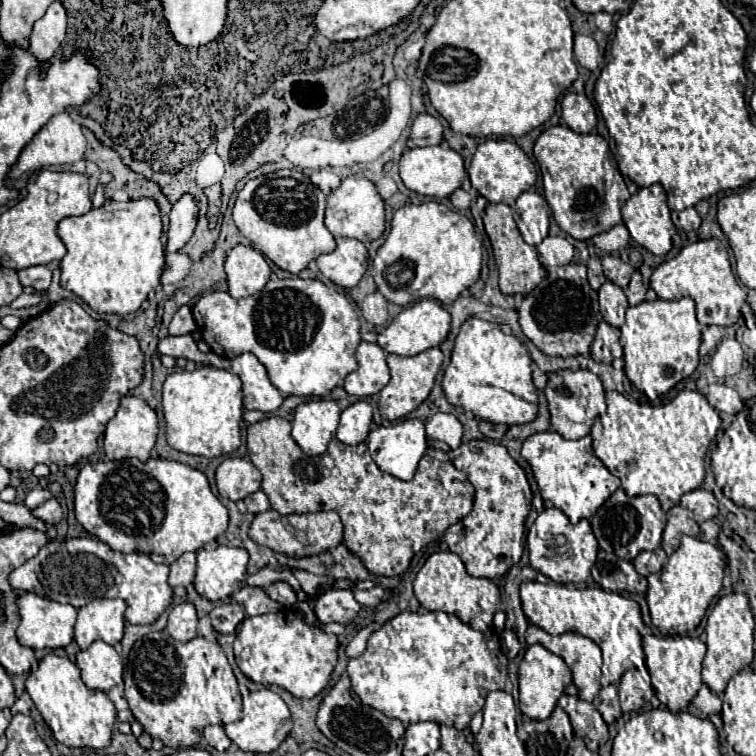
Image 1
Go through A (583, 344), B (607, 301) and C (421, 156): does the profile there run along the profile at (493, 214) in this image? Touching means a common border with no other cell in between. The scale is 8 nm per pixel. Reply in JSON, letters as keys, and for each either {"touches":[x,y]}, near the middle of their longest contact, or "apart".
{"A":{"touches":[532,288]},"B":"apart","C":"apart"}

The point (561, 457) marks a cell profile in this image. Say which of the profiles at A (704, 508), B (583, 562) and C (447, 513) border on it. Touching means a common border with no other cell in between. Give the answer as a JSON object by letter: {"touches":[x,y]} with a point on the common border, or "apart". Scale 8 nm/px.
{"A":"apart","B":{"touches":[566,514]},"C":"apart"}

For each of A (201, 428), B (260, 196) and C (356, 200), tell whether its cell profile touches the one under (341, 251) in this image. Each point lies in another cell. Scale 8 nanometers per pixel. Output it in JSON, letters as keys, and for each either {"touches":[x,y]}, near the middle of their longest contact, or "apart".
{"A":"apart","B":{"touches":[329,251]},"C":{"touches":[352,237]}}

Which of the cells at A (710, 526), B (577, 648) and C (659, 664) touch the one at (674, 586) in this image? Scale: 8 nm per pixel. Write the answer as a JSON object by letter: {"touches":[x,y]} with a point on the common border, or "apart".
{"A":{"touches":[707,541]},"B":"apart","C":{"touches":[676,635]}}

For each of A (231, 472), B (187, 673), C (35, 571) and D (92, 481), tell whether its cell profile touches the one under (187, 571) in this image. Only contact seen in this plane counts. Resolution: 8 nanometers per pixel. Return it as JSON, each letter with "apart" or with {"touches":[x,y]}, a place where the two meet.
{"A":"apart","B":"apart","C":{"touches":[167,578]},"D":{"touches":[180,555]}}

